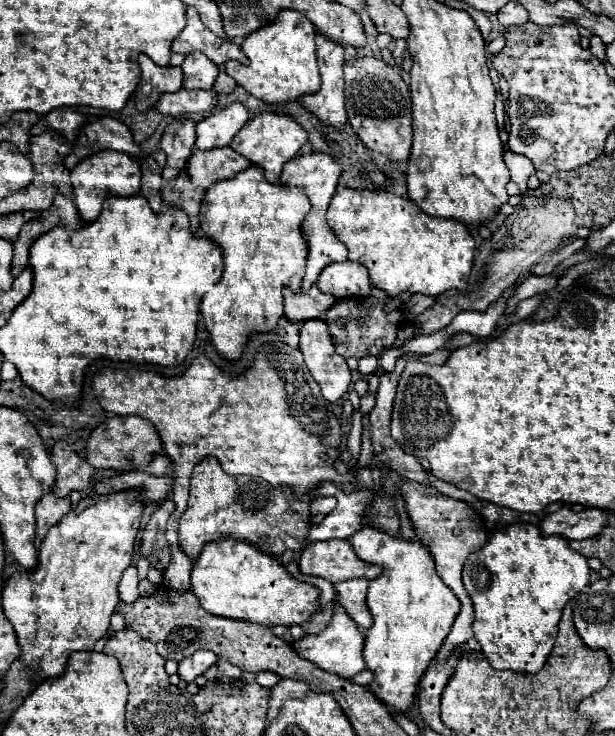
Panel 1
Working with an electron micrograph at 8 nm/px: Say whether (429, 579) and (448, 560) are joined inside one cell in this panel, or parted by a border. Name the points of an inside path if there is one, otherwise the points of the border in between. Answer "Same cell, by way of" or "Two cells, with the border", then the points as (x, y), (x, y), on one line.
Two cells, with the border (416, 535), (423, 544), (427, 544), (430, 548), (439, 576), (461, 601), (460, 612), (457, 614), (451, 630)

